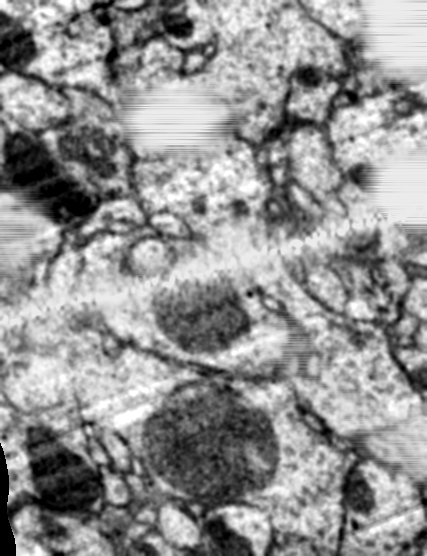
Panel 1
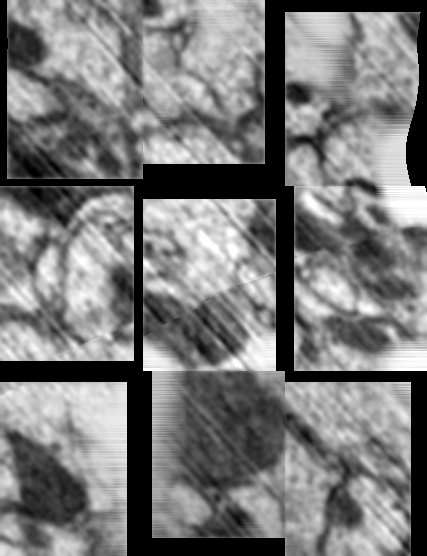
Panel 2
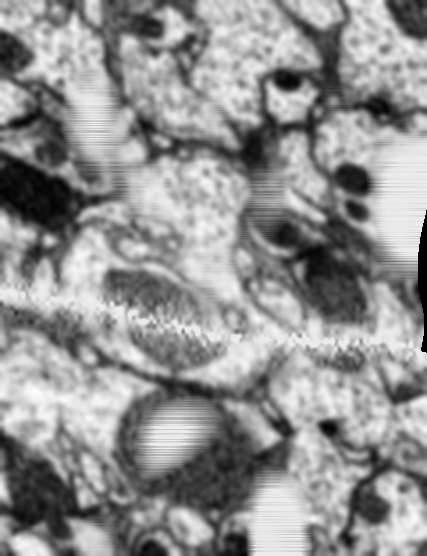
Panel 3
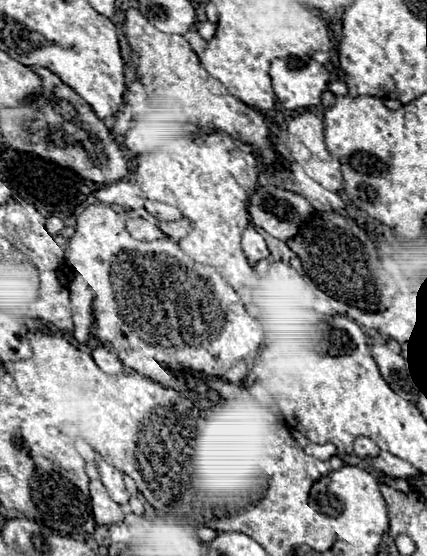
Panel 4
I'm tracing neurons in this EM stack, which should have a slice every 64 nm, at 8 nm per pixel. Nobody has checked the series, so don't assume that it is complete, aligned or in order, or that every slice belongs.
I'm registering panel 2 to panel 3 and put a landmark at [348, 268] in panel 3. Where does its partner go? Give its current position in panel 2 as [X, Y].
[397, 258]

